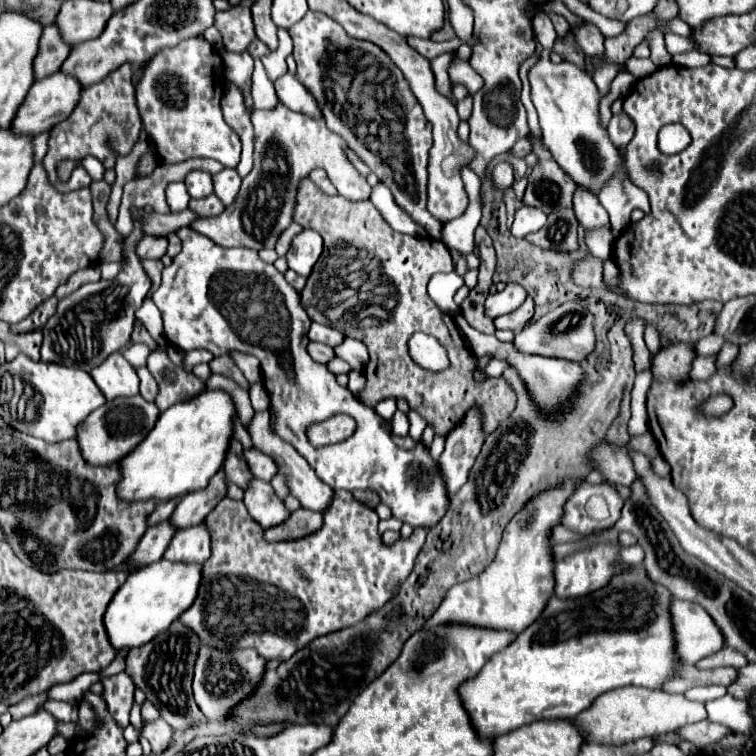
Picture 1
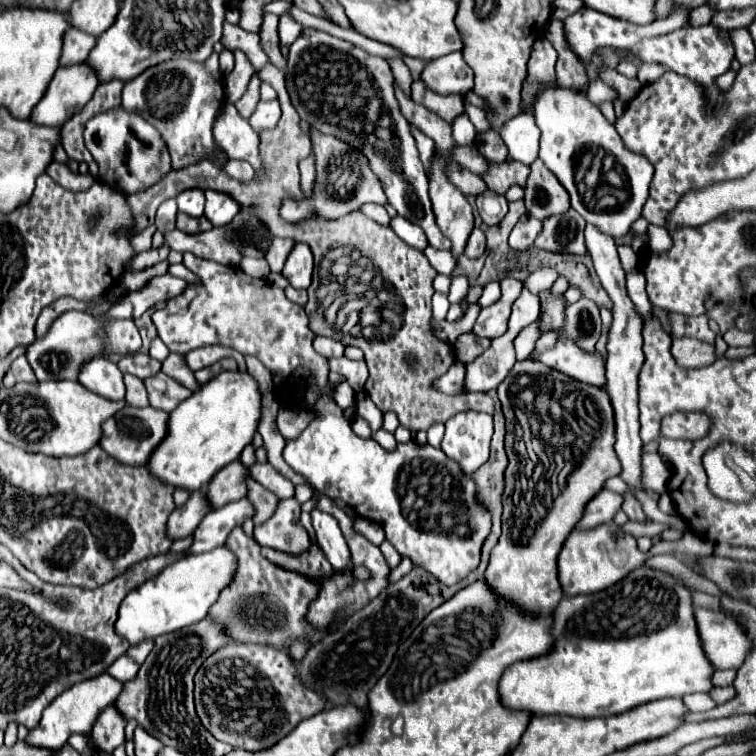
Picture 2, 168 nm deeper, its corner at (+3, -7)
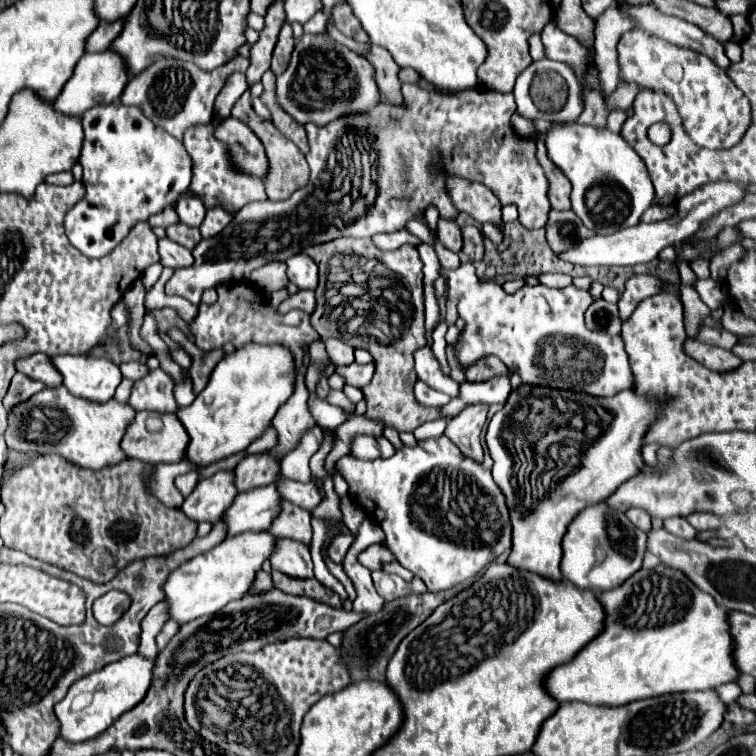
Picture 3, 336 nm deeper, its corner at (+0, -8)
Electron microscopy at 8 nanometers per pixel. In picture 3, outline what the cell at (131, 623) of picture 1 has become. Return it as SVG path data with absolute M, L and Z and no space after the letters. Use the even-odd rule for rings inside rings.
M242 532L240 536L226 538L212 550L184 562L174 572L170 572L168 580L164 582L164 600L168 604L168 616L178 624L186 624L200 616L212 616L228 602L242 598L252 580L254 572L262 568L262 562L270 558L274 548L276 536L270 532Z

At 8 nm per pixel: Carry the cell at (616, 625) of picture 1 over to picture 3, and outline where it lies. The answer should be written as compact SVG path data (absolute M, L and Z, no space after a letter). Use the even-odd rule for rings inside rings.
M658 564L652 570L638 570L634 576L630 576L622 586L614 588L614 590L606 590L598 596L602 608L604 608L604 628L602 632L590 640L570 662L562 664L560 668L552 668L550 674L546 674L544 678L544 688L548 692L548 696L552 696L558 704L562 702L584 702L590 706L624 706L636 700L644 700L644 698L656 698L656 696L664 696L664 694L672 694L672 692L694 692L694 690L714 690L720 684L732 682L738 676L738 670L734 666L732 660L732 638L728 634L728 622L726 622L726 612L722 608L716 606L716 602L712 600L712 596L708 596L706 592L700 592L700 588L696 588L696 584L692 584L680 570L668 568L664 564Z

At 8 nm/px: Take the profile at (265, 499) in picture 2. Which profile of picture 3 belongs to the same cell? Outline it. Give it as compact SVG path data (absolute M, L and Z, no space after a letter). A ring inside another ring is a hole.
M284 500L280 502L280 512L268 532L272 532L274 536L288 536L310 544L310 512L304 512L302 508L296 508L292 502Z

